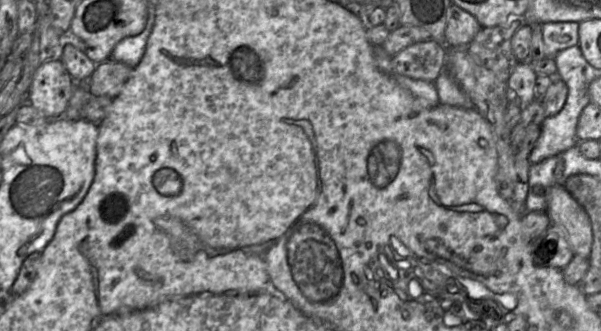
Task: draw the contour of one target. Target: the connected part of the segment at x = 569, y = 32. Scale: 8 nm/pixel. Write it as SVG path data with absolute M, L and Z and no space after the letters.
M578 22L542 24L545 58L555 58L562 50L579 44Z

